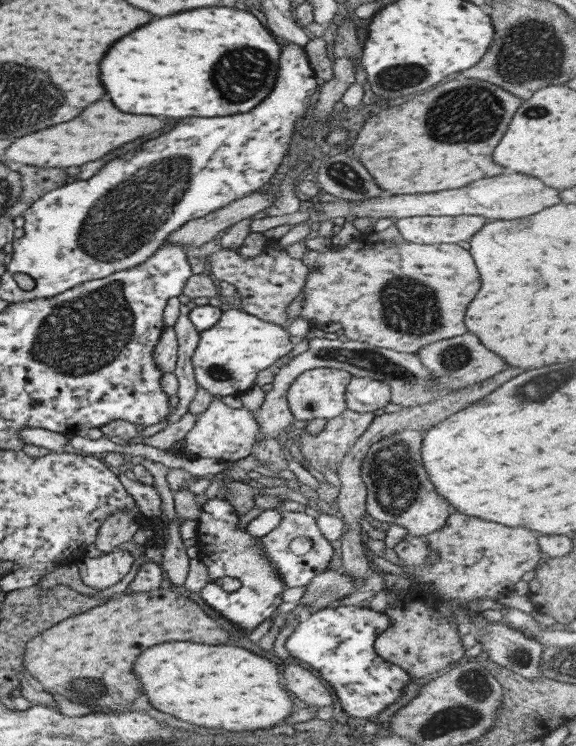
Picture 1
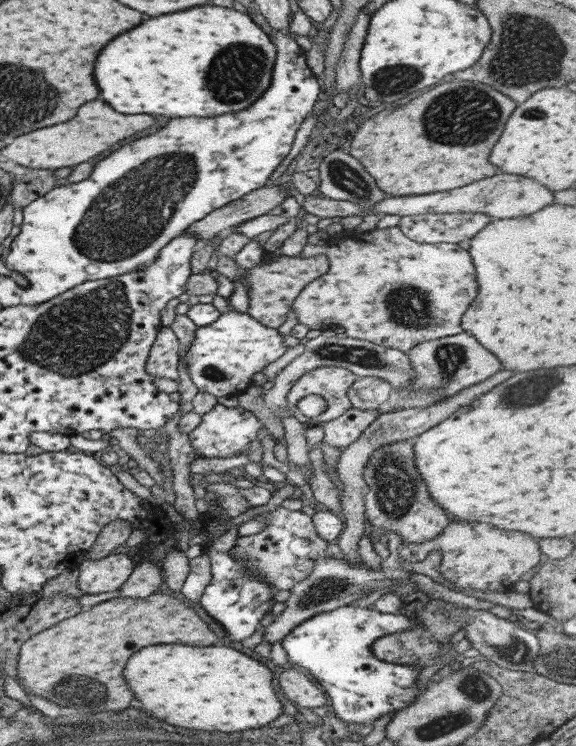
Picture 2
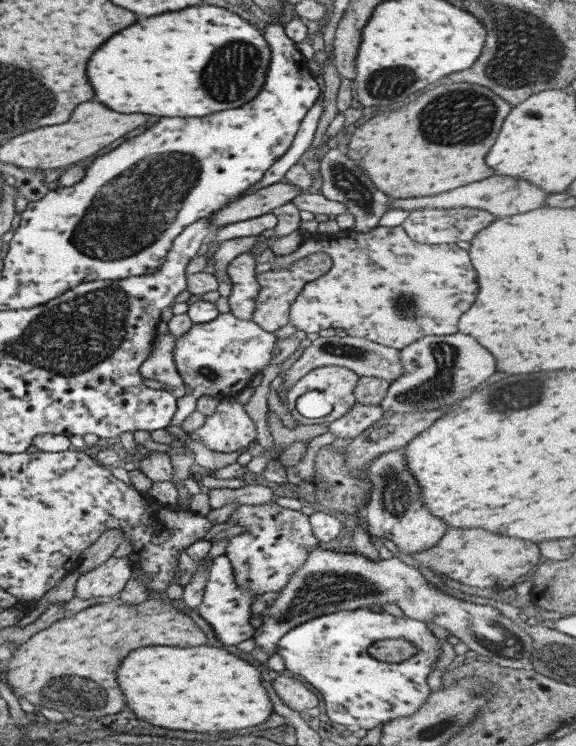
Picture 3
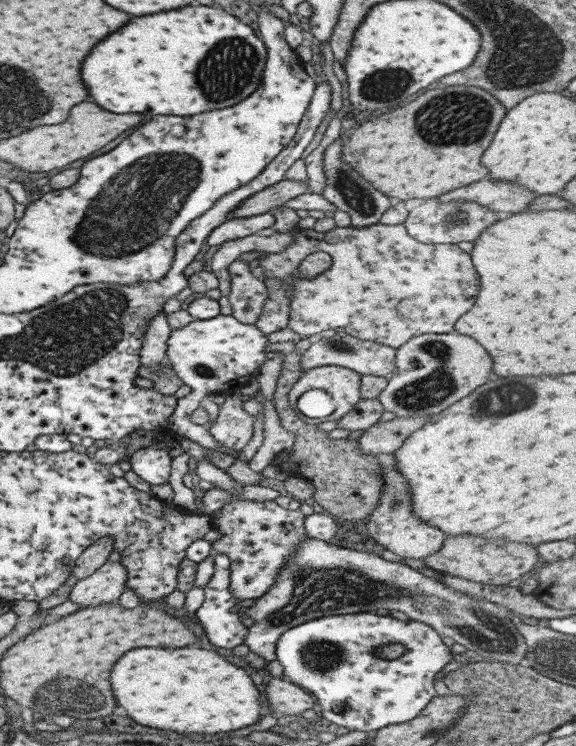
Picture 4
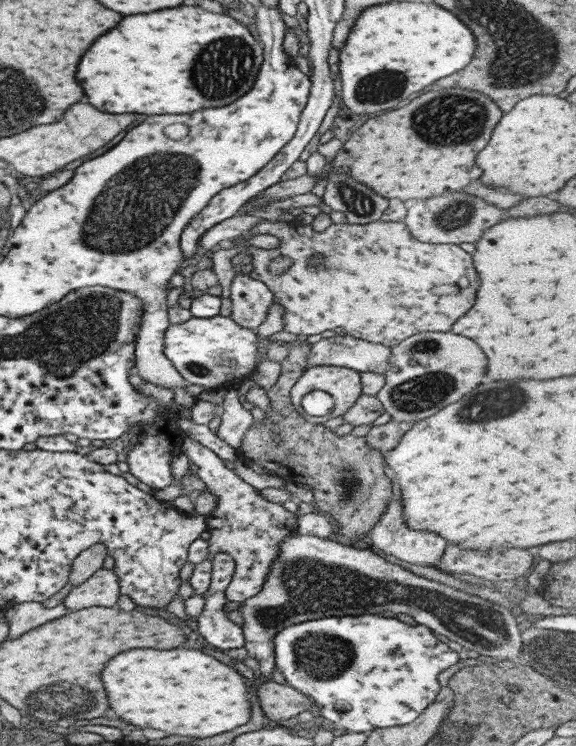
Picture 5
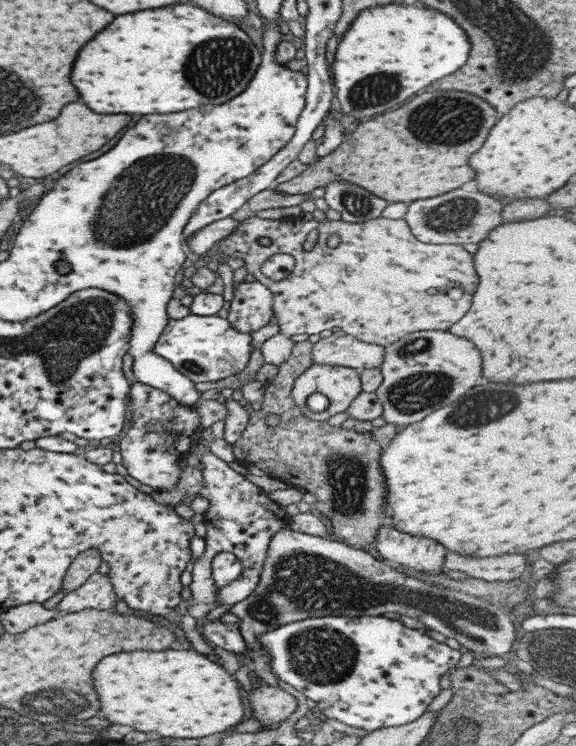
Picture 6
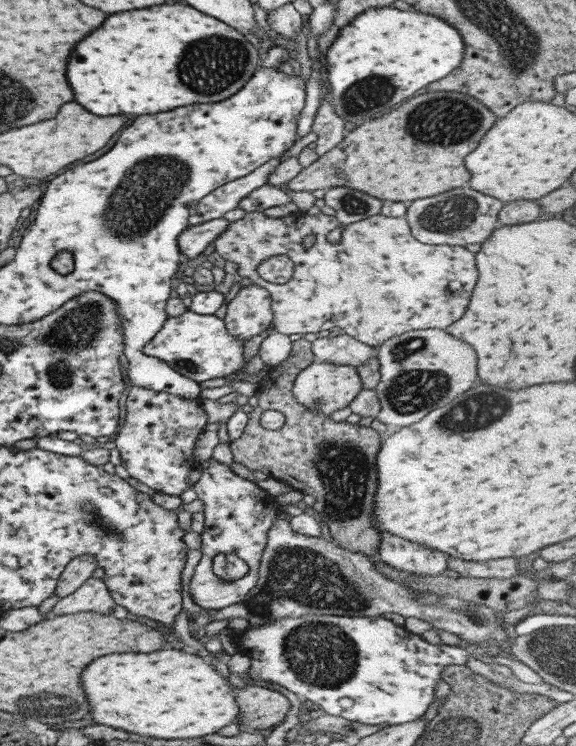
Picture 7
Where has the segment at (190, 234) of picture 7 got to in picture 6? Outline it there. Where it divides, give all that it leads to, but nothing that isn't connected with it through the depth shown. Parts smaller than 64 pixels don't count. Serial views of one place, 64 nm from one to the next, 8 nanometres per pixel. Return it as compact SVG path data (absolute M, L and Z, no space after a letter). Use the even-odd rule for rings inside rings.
M232 217L212 222L212 224L200 228L190 238L186 238L186 247L199 256L209 254L214 244L228 238L234 230L240 228L240 224L242 224L242 221L234 220Z

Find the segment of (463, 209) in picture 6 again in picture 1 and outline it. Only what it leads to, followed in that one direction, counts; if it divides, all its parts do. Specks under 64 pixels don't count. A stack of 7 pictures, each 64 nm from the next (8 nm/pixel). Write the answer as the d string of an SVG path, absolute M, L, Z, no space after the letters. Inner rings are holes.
M415 216L399 218L395 226L407 242L457 244L470 240L486 222L484 216Z

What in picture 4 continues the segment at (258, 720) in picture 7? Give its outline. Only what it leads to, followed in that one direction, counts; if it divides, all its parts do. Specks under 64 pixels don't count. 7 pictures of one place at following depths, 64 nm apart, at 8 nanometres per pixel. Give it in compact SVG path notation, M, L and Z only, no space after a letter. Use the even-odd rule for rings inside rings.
M284 677L269 678L268 688L264 690L272 715L280 717L304 712L314 706L314 698L306 689L292 683Z

